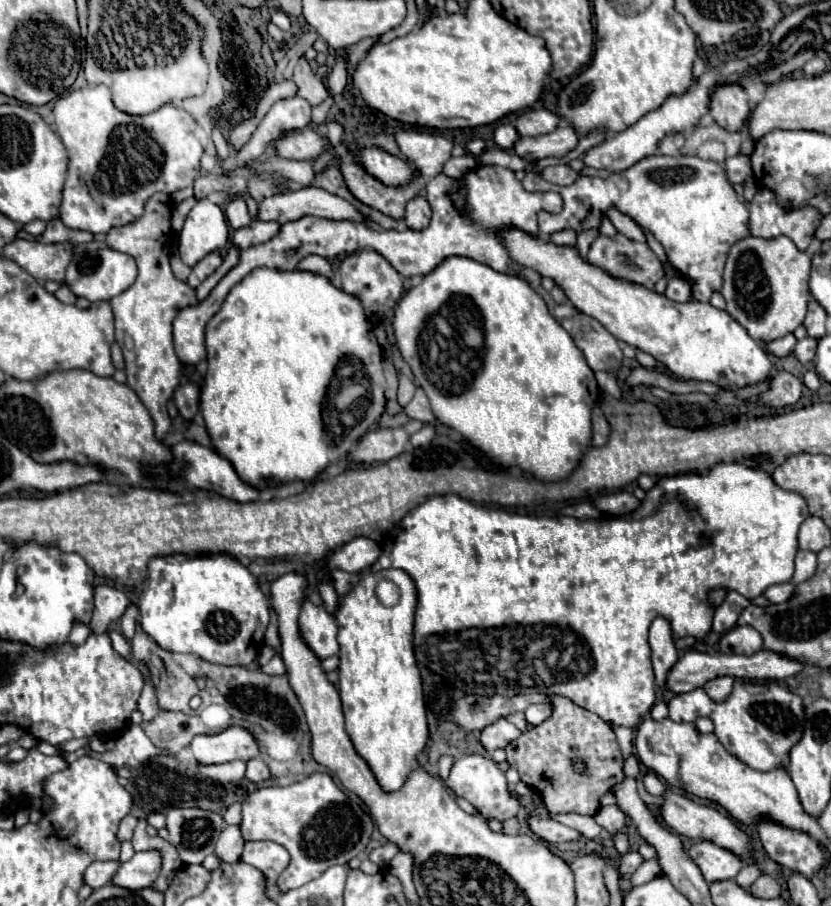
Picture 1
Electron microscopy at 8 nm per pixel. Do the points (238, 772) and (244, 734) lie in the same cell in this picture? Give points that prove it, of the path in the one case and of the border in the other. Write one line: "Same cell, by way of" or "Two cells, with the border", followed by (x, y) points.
Two cells, with the border (198, 763), (216, 764), (227, 763), (228, 761), (235, 760), (247, 762)

